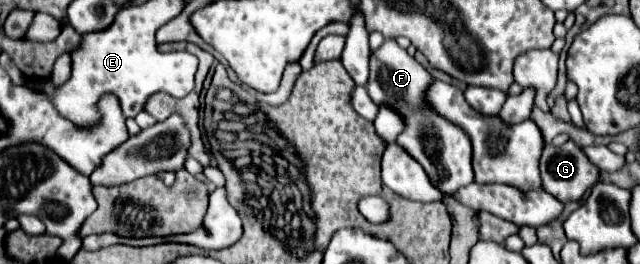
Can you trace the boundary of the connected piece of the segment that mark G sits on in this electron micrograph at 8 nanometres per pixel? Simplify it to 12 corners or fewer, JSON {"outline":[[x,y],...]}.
{"outline":[[573,140],[543,148],[543,190],[577,202],[599,168]]}

